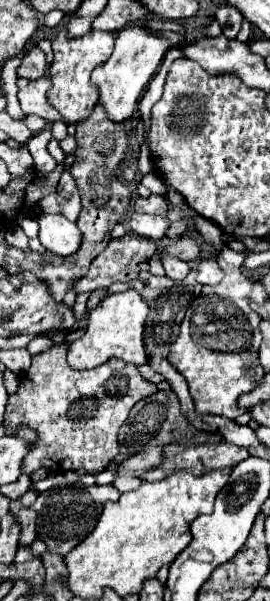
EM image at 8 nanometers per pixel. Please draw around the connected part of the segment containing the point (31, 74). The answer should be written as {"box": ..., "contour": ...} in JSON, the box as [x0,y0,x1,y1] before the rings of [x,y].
{"box":[17,46,47,80],"contour":[[[33,46],[29,52],[23,54],[23,62],[21,62],[17,74],[19,74],[21,78],[27,78],[27,80],[37,80],[37,78],[47,76],[45,54],[43,54],[37,46]]]}

